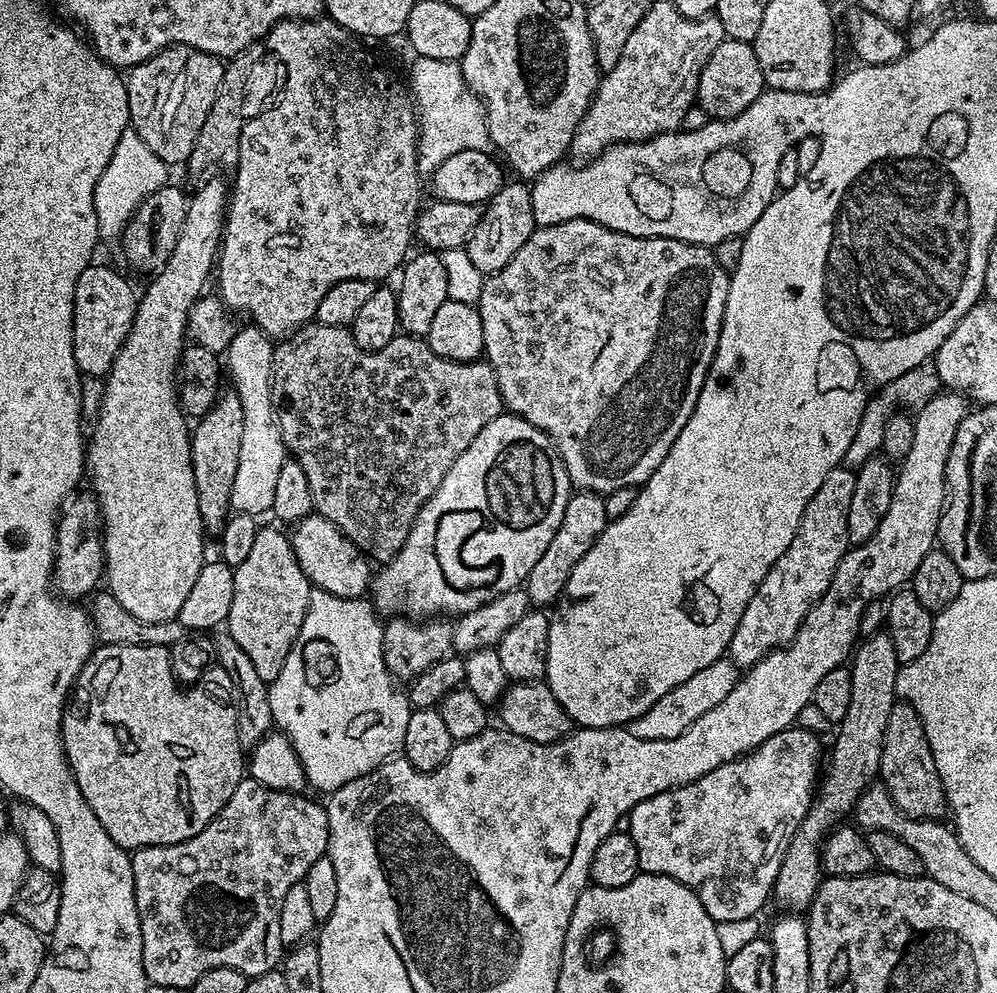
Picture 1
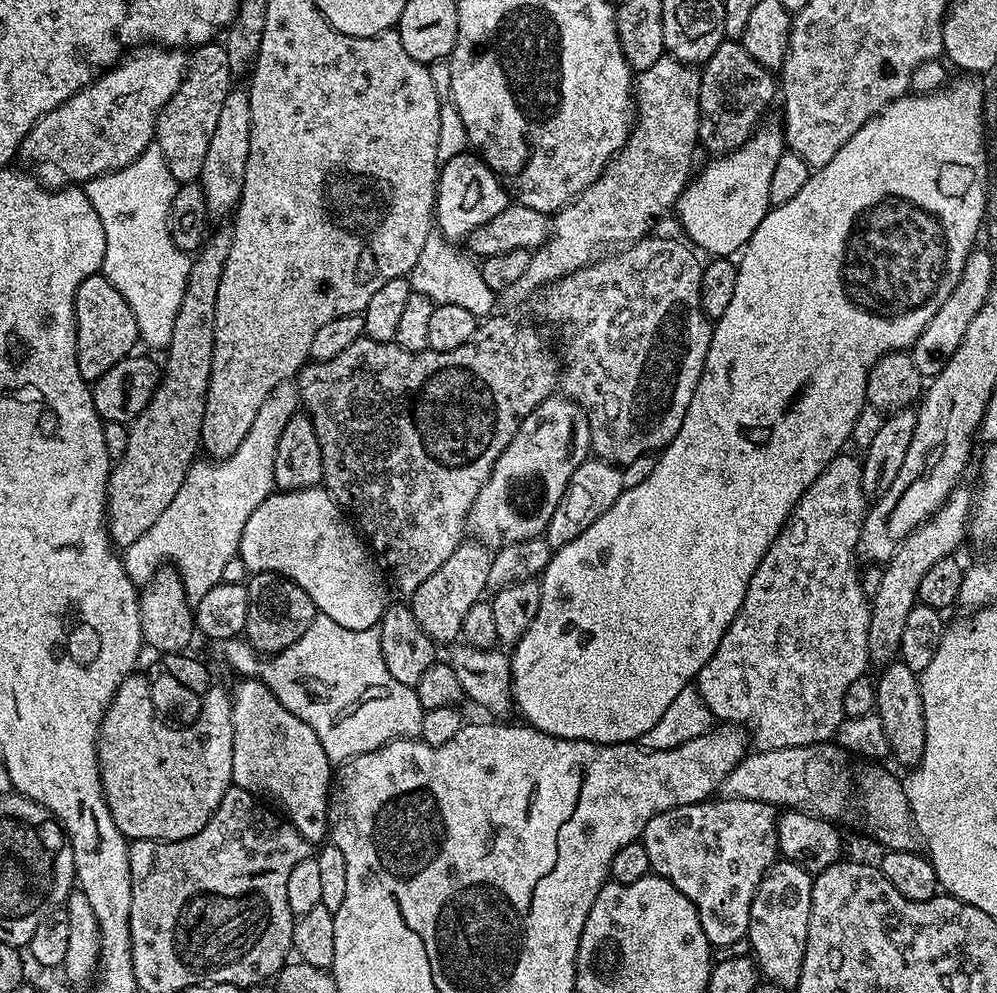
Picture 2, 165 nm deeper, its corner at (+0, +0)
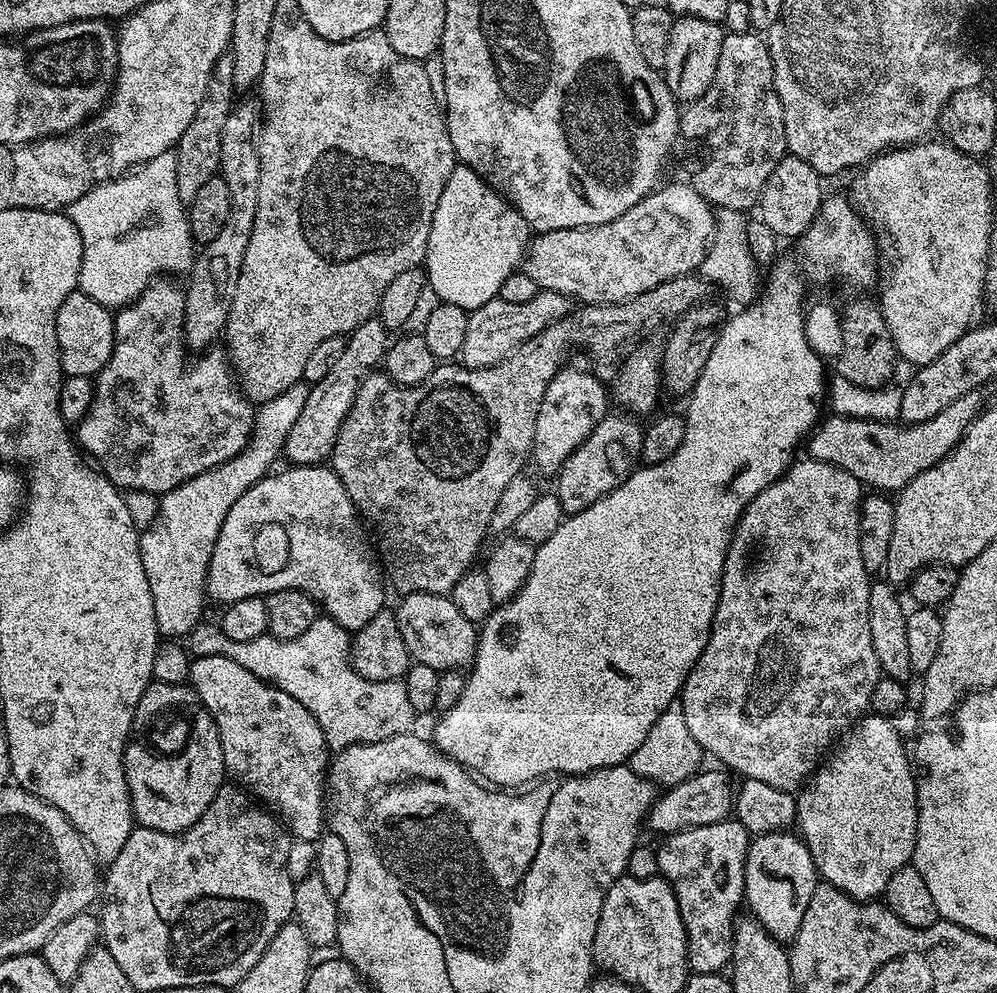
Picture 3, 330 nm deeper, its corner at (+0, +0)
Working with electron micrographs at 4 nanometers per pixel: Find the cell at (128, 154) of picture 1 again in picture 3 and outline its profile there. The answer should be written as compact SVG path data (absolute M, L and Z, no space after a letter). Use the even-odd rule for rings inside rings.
M175 151L158 154L158 158L150 158L150 162L116 180L96 184L68 207L66 214L82 234L79 291L90 294L94 302L102 302L102 306L107 308L119 310L125 304L131 304L152 285L153 280L165 274L176 274L172 272L191 273L192 265L196 263L198 248L188 225L186 206L182 198L178 198L178 158Z

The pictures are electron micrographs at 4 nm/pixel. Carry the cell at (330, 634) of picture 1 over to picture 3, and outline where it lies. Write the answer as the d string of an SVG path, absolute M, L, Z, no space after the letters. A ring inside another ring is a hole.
M318 618L310 626L310 630L306 630L306 633L308 636L304 636L304 644L296 644L297 638L275 640L271 634L250 638L250 642L234 642L234 638L226 638L219 623L201 622L188 633L186 647L193 657L225 656L230 658L238 662L238 666L250 670L250 674L254 674L259 680L275 684L277 688L290 694L290 698L302 702L302 706L306 706L306 710L314 714L329 749L339 750L355 744L373 744L391 736L403 736L413 731L414 713L410 706L410 698L406 698L406 686L400 680L368 681L355 671L351 660L344 661L344 637L350 634L348 629L343 628L338 621L331 618Z

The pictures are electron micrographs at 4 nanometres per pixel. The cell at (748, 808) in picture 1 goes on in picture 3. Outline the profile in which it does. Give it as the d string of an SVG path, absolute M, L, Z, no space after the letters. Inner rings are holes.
M729 818L722 822L714 822L710 826L698 826L690 830L674 832L665 835L661 840L664 841L656 848L660 876L667 880L678 898L678 910L686 926L688 967L692 972L702 974L723 973L732 962L732 947L738 919L736 911L745 903L744 871L746 870L750 834L746 826L742 826L740 820Z

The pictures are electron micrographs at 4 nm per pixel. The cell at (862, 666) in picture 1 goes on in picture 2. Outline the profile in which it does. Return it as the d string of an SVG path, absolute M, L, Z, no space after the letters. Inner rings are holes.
M957 486L948 500L922 526L918 526L900 543L898 550L883 565L882 583L878 585L878 594L870 598L870 630L868 631L868 659L873 665L883 666L893 663L900 655L902 629L910 610L918 603L922 578L926 570L940 562L942 558L953 555L956 547L966 540L966 525L972 514L973 493L964 486Z

